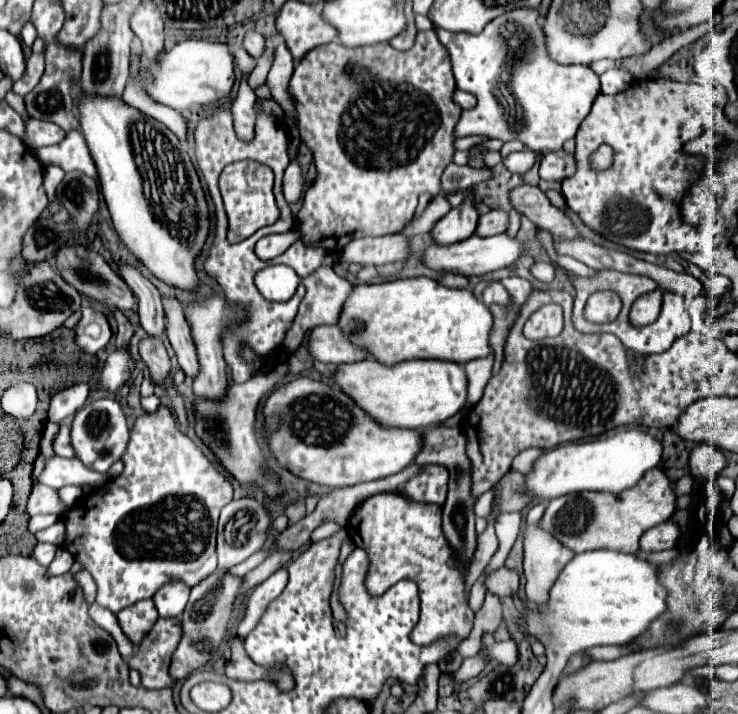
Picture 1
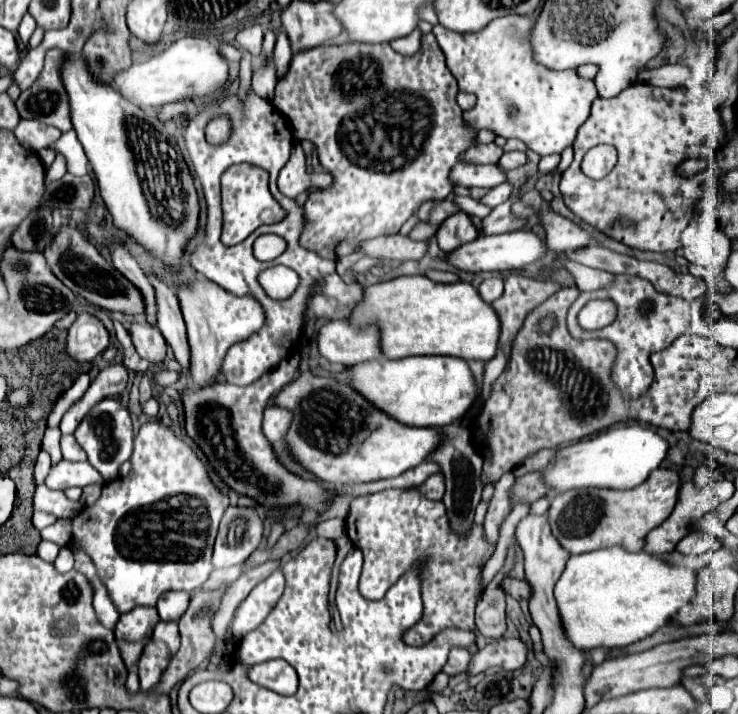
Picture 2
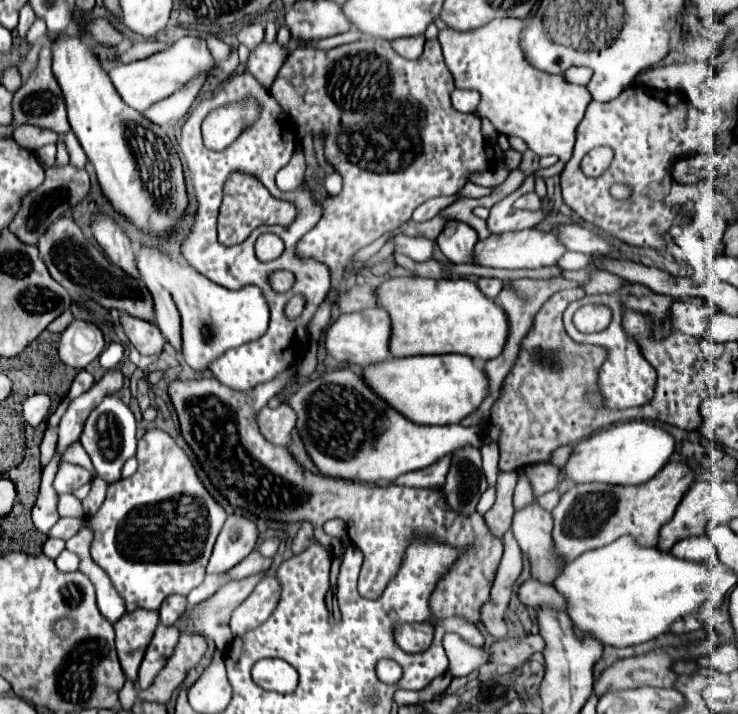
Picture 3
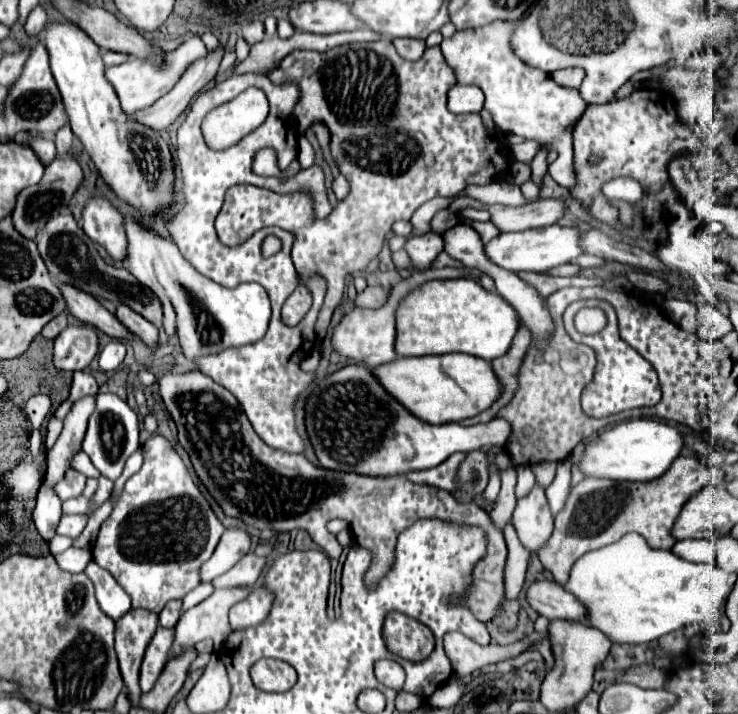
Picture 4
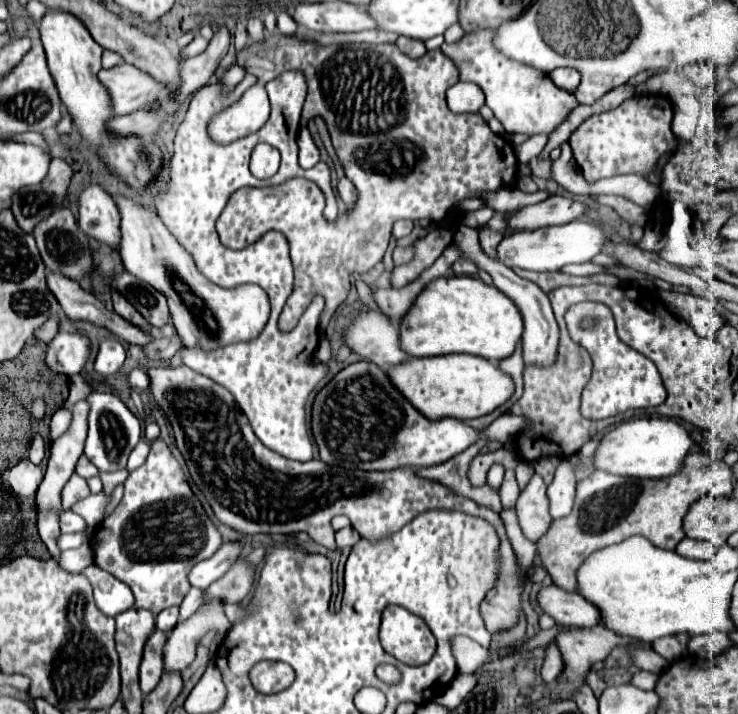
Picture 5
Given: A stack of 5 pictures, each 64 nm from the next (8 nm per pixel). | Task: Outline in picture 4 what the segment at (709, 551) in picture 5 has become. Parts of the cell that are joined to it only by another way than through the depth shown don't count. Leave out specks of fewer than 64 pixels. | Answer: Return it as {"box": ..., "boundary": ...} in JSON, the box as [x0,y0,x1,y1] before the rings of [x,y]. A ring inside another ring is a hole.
{"box":[672,540,716,564],"boundary":[[[678,540],[672,552],[680,558],[704,564],[716,564],[716,548],[708,540]]]}

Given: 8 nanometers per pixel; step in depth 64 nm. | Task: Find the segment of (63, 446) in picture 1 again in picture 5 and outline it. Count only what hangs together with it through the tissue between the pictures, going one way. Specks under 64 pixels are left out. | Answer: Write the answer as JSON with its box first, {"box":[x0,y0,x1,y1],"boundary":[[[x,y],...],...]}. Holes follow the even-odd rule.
{"box":[76,456,98,478],"boundary":[[[80,456],[78,464],[76,464],[76,474],[82,478],[92,478],[98,474],[98,470],[94,468],[94,464],[90,464],[90,460],[86,456]]]}

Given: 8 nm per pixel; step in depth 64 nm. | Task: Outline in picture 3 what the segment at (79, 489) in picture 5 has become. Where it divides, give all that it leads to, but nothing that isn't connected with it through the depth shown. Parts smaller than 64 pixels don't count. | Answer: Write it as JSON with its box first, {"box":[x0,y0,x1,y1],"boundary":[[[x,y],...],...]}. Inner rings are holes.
{"box":[54,462,92,494],"boundary":[[[64,462],[64,464],[60,464],[60,468],[56,472],[54,490],[58,494],[72,494],[74,490],[78,490],[80,486],[84,486],[90,480],[92,480],[92,476],[84,468]]]}

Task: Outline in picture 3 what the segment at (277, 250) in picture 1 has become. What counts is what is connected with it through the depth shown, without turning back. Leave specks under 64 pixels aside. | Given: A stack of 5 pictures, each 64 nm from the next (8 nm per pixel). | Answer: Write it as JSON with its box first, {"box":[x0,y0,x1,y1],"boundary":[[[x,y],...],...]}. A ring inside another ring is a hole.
{"box":[256,234,284,262],"boundary":[[[262,234],[256,240],[256,256],[260,262],[270,262],[278,258],[284,250],[284,242],[276,234]]]}

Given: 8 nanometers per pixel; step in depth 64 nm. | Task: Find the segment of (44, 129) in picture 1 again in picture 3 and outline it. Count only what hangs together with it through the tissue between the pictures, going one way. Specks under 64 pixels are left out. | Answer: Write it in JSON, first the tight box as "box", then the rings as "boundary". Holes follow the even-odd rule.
{"box":[12,126,58,150],"boundary":[[[20,126],[14,130],[12,138],[22,146],[22,148],[28,148],[28,150],[36,150],[48,142],[56,142],[58,140],[58,134],[50,132],[50,130],[44,130],[44,128],[36,128],[36,126]]]}

